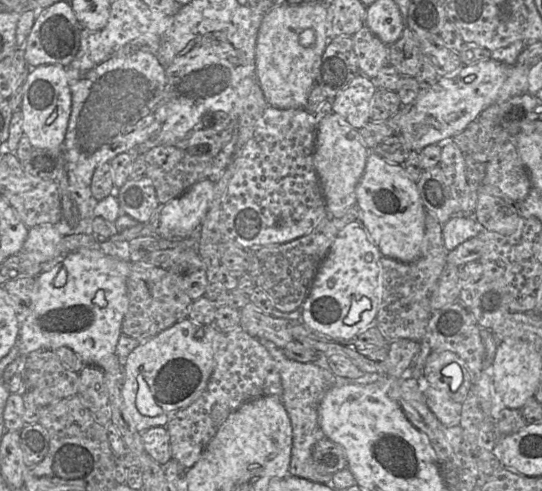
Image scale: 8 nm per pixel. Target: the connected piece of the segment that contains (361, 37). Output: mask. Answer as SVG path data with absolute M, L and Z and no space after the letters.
M366 26L360 28L352 40L359 72L374 80L380 69L389 64L389 46Z

